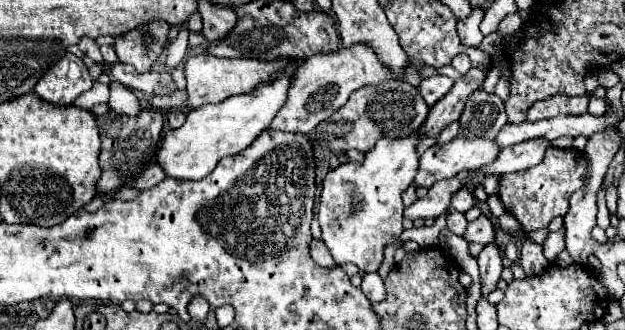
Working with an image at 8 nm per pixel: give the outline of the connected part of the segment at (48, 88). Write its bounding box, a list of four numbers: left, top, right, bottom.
[35,53,93,105]

